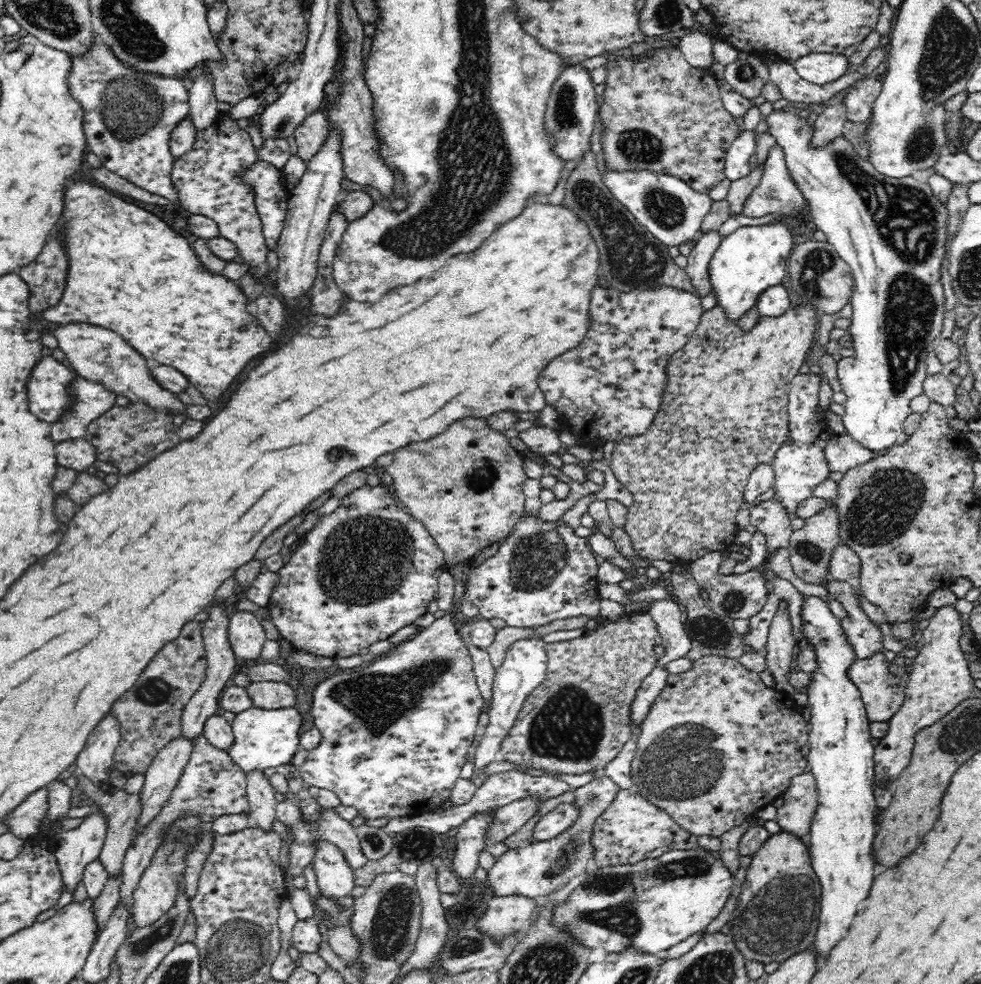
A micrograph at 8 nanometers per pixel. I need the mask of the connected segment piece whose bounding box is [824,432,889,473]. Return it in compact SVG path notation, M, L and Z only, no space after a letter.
M833 432L832 438L826 442L824 448L824 457L830 465L830 472L845 473L847 470L868 462L887 453L889 448L882 452L874 452L862 446L856 439L853 439L848 433Z

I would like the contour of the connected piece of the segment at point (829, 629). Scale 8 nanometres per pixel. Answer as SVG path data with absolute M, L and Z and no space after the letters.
M806 595L801 606L805 640L816 653L818 668L811 672L807 686L806 716L809 723L810 752L807 770L817 782L817 807L810 825L808 850L811 865L820 881L819 922L813 946L817 964L844 938L854 922L857 904L869 893L878 872L873 857L873 840L877 832L874 822L874 744L870 719L858 687L850 681L848 668L857 662L855 649L849 644L846 631L828 607L826 600Z

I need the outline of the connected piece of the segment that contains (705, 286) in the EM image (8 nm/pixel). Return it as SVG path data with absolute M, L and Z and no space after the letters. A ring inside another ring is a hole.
M718 231L699 233L692 242L693 248L687 256L687 265L683 269L693 286L693 293L701 299L713 291L708 267L722 239Z

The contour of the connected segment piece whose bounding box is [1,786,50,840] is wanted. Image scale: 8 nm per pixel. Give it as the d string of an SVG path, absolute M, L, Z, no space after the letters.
M48 786L32 792L10 814L1 819L8 825L8 831L25 840L41 831L41 822L50 808L47 788Z

